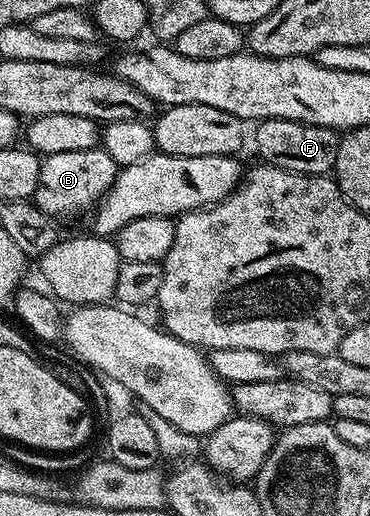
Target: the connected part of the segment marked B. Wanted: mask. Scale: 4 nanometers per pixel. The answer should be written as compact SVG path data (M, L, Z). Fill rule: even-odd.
M101 149L80 153L56 153L42 159L40 181L33 197L42 212L51 217L74 215L85 207L93 208L106 196L114 179L118 176L119 165Z

